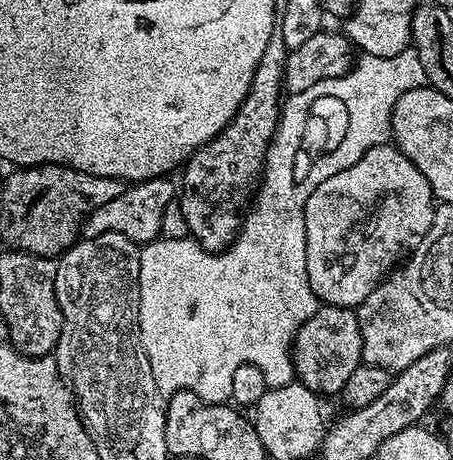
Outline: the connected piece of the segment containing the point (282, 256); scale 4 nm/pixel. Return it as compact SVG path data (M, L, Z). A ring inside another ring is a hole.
M409 50L402 54L394 54L394 58L378 58L377 56L364 56L353 63L352 68L342 77L335 80L320 81L310 89L296 95L289 95L283 101L280 110L280 120L273 135L272 142L265 155L263 173L259 177L256 196L251 201L252 213L243 217L240 225L239 236L223 252L207 252L196 240L164 240L157 238L150 244L140 248L140 291L144 293L144 316L148 316L148 340L156 340L156 370L154 378L160 391L160 395L167 398L175 392L193 392L198 394L208 404L223 404L232 400L232 383L234 382L234 370L238 366L249 364L258 366L262 370L262 378L266 378L269 389L280 388L293 383L294 369L292 367L292 343L298 334L300 327L316 313L318 301L314 290L310 286L310 278L306 274L306 198L316 189L317 184L326 182L326 178L334 178L342 170L354 166L358 158L362 158L364 152L376 148L380 144L389 143L392 134L392 111L402 94L406 94L415 88L423 88L428 80L419 61L419 54L415 50ZM299 164L308 164L304 169L296 168Z

